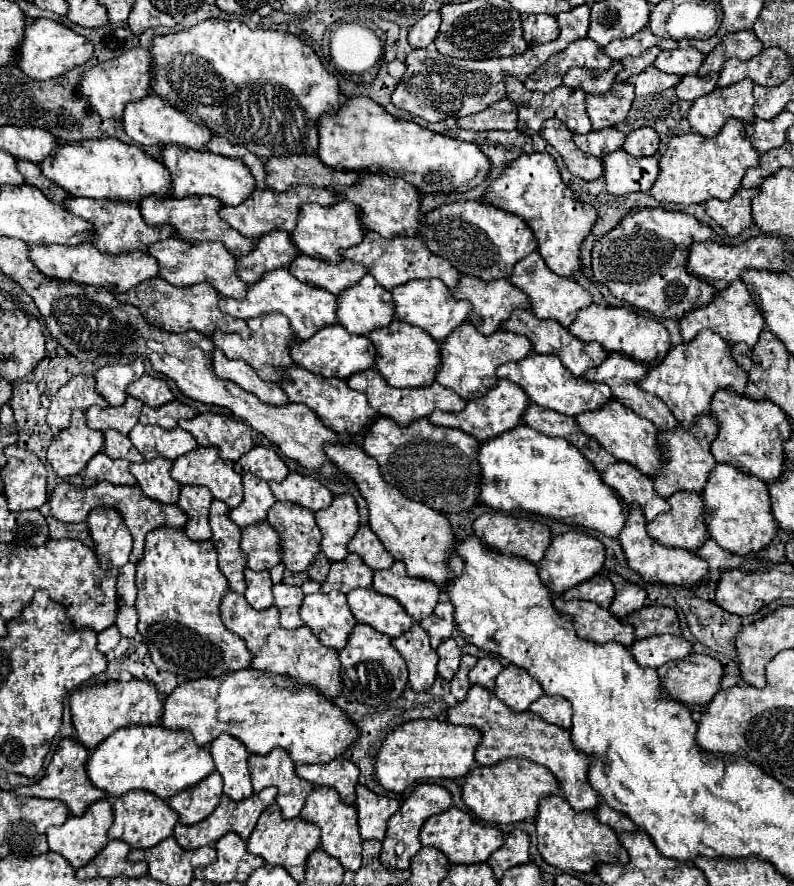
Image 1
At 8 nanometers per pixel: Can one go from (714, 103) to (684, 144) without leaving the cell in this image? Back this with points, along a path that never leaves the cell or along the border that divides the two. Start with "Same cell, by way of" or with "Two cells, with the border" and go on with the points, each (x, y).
Two cells, with the border (691, 131), (702, 135), (703, 139), (713, 138), (721, 132), (725, 123), (732, 118), (746, 122)

